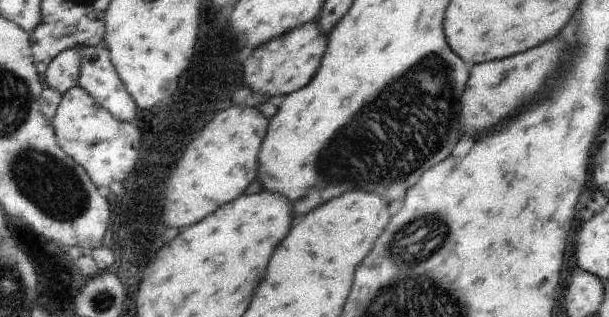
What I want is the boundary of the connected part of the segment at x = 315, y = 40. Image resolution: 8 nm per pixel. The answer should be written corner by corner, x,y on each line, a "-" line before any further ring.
318,20
301,25
254,50
244,63
246,72
244,82
250,88
260,90
264,94
272,94
272,96
292,94
312,82
312,78
322,66
322,58
328,42
330,38
324,34

